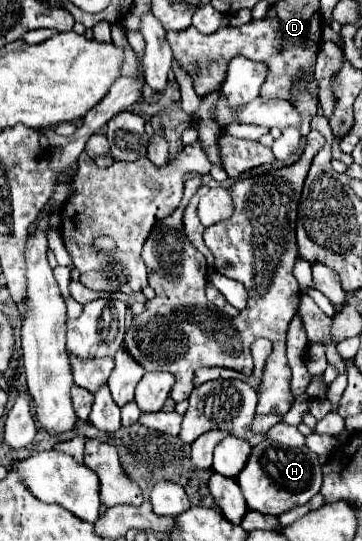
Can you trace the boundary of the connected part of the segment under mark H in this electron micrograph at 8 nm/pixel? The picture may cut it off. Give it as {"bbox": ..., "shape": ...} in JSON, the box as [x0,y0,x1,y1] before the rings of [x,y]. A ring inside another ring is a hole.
{"bbox":[237,440,323,516],"shape":[[[263,440],[261,444],[253,446],[247,466],[237,476],[237,482],[243,490],[249,510],[279,516],[281,512],[307,504],[319,492],[323,474],[321,474],[319,456],[315,452],[311,452],[309,448],[305,448],[305,446],[303,448],[285,448],[277,442]]]}

